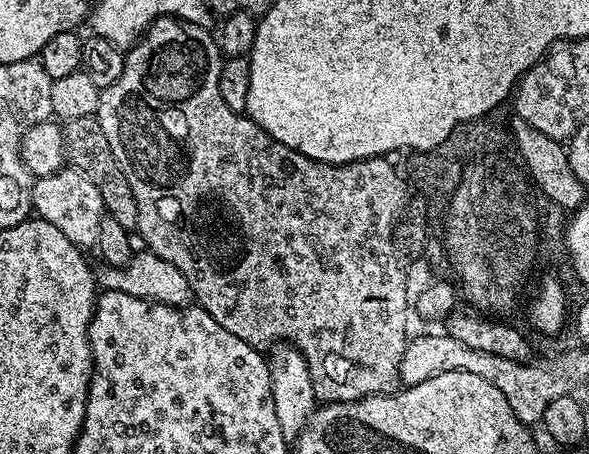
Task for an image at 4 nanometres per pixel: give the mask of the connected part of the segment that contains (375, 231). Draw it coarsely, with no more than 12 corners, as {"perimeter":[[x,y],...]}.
{"perimeter":[[160,18],[96,117],[197,306],[399,390],[386,163],[325,163],[220,97]]}

